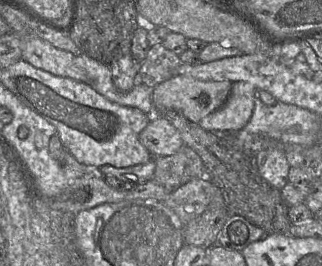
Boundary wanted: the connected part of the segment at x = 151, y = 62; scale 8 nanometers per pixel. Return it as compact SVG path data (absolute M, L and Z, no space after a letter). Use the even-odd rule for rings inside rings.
M162 44L149 48L145 60L141 63L138 81L153 88L157 84L175 75L175 69L182 63L179 56Z

